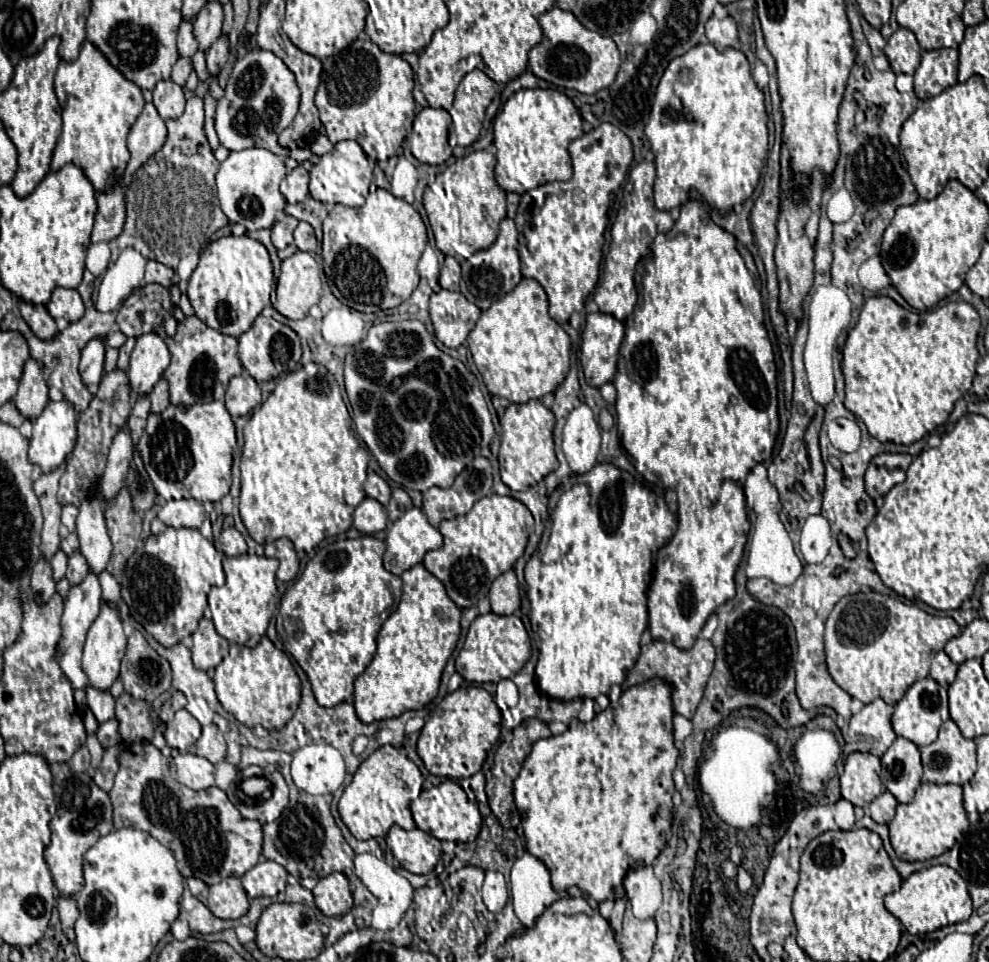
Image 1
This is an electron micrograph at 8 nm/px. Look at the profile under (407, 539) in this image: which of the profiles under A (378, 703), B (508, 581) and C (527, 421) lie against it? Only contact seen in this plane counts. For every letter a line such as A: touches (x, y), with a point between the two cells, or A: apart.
A: touches (411, 566)
B: apart
C: apart

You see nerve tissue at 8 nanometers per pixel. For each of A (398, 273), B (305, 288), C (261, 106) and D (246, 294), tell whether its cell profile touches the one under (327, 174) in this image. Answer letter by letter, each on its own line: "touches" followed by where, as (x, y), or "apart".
A: touches (348, 205)
B: apart
C: apart
D: apart

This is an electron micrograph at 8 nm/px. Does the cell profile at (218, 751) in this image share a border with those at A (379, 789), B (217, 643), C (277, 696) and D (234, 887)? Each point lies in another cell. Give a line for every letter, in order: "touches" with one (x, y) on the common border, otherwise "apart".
A: apart
B: apart
C: apart
D: apart

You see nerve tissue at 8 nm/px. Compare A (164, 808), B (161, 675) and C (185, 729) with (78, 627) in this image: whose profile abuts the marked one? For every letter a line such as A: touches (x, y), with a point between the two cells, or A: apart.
A: apart
B: apart
C: apart

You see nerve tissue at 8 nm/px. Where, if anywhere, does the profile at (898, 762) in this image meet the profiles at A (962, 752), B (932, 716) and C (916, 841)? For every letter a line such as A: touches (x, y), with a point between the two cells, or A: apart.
A: touches (921, 764)
B: touches (909, 740)
C: touches (912, 797)

